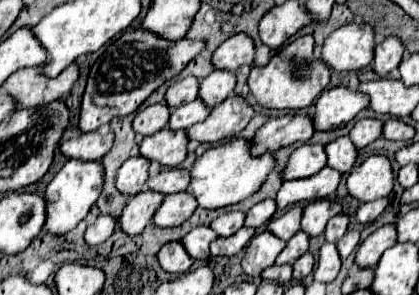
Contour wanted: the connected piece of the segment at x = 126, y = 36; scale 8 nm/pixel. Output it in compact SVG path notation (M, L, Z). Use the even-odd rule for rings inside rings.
M127 29L119 39L105 45L101 57L93 63L87 89L81 103L79 129L83 133L95 131L97 127L109 123L113 117L123 117L135 113L137 107L157 91L165 81L177 77L197 53L205 49L205 41L189 41L187 37L169 41L161 39L157 33L149 29Z

